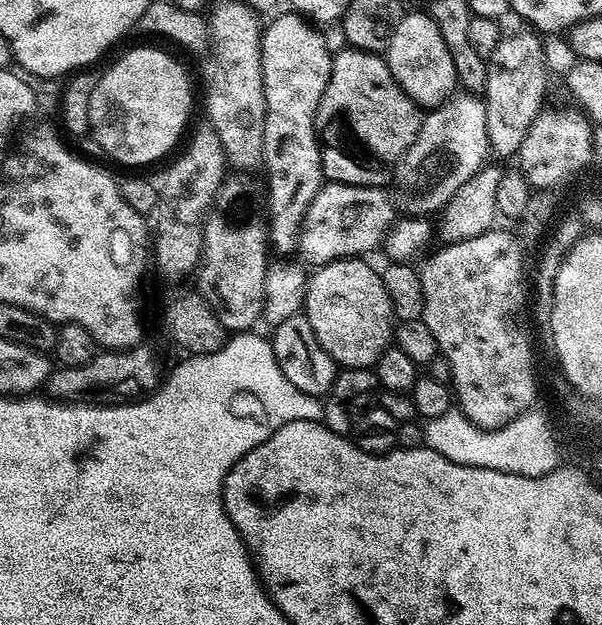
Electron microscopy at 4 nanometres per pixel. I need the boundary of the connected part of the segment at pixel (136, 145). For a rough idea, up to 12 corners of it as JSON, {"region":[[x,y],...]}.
{"region":[[157,48],[98,75],[89,132],[113,160],[177,144],[193,88]]}

